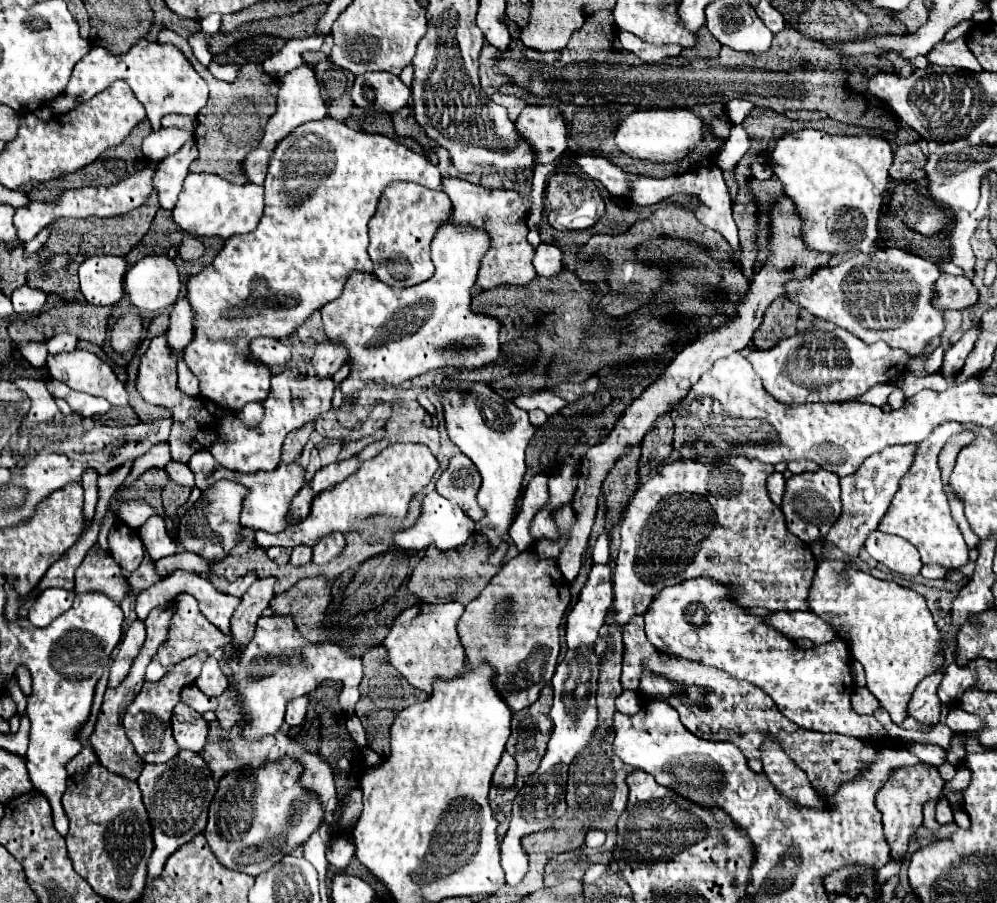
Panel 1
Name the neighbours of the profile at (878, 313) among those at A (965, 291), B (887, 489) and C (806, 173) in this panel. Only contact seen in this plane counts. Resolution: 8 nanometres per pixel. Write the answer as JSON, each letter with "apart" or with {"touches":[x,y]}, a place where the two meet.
{"A":{"touches":[932,295]},"B":"apart","C":{"touches":[870,254]}}

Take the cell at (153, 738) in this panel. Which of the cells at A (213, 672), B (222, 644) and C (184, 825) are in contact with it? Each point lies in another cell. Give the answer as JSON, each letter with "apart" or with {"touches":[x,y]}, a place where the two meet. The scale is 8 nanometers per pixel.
{"A":{"touches":[200,670]},"B":{"touches":[189,656]},"C":{"touches":[163,762]}}

